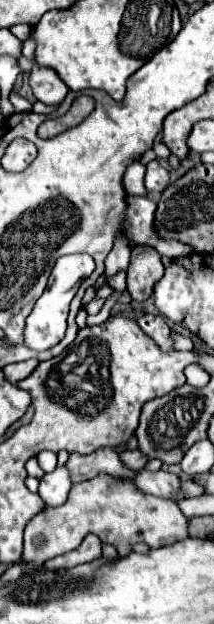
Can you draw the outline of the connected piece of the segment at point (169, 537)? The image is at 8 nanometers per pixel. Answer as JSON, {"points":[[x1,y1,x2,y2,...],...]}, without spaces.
{"points":[[109,474,95,476,93,480,73,484,69,500,63,506,45,508,27,524,21,558,25,564,23,574,35,574,47,560,79,548,87,534,97,534,105,544,115,546,119,556,127,556,137,542,161,548,187,538,187,518,179,512,179,506,173,500,137,492,129,480,113,478]]}

